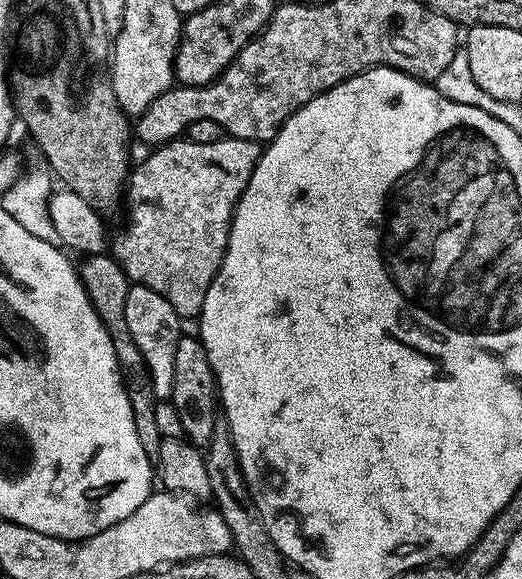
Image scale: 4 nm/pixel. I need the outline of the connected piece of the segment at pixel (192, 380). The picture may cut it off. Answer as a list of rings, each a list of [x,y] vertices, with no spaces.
[[[183,334],[179,337],[177,354],[173,357],[173,390],[169,403],[177,410],[177,418],[181,418],[184,437],[196,446],[206,446],[213,438],[215,429],[220,427],[221,401],[209,354],[198,335]]]

